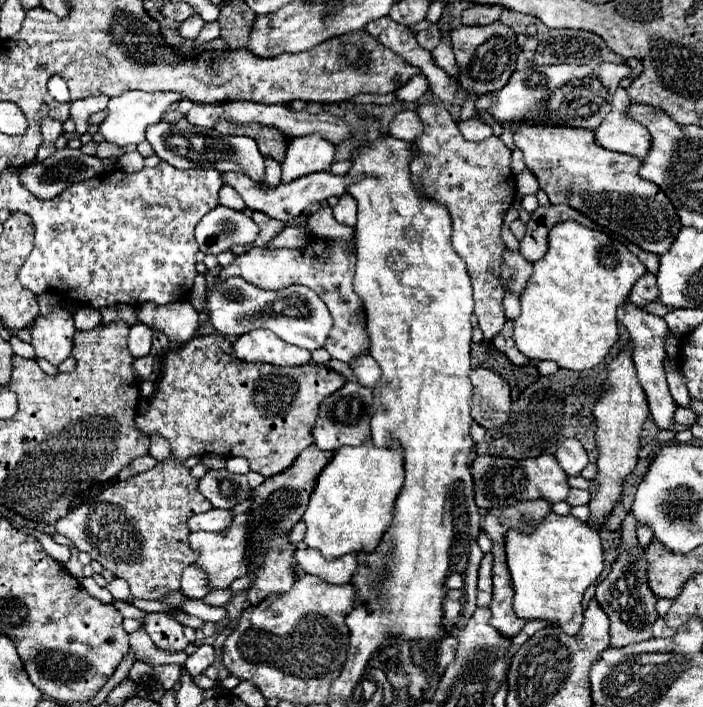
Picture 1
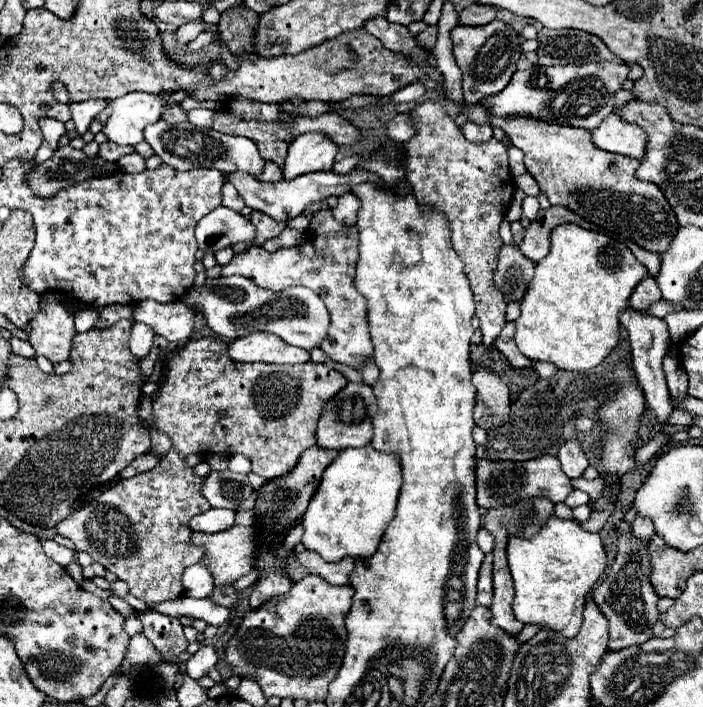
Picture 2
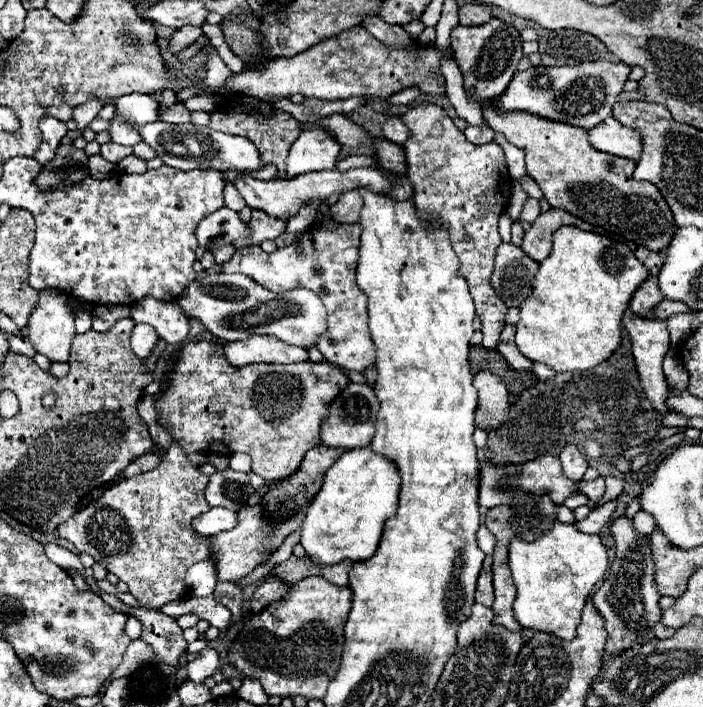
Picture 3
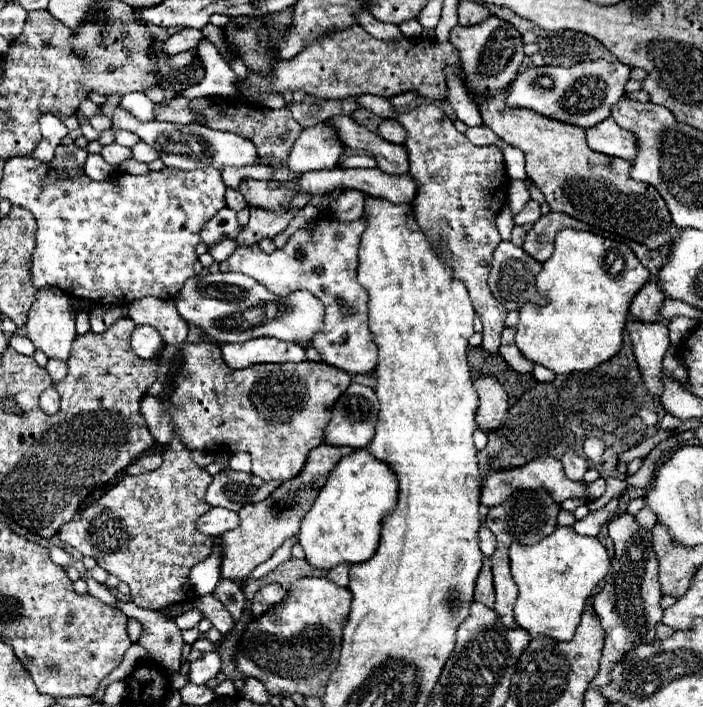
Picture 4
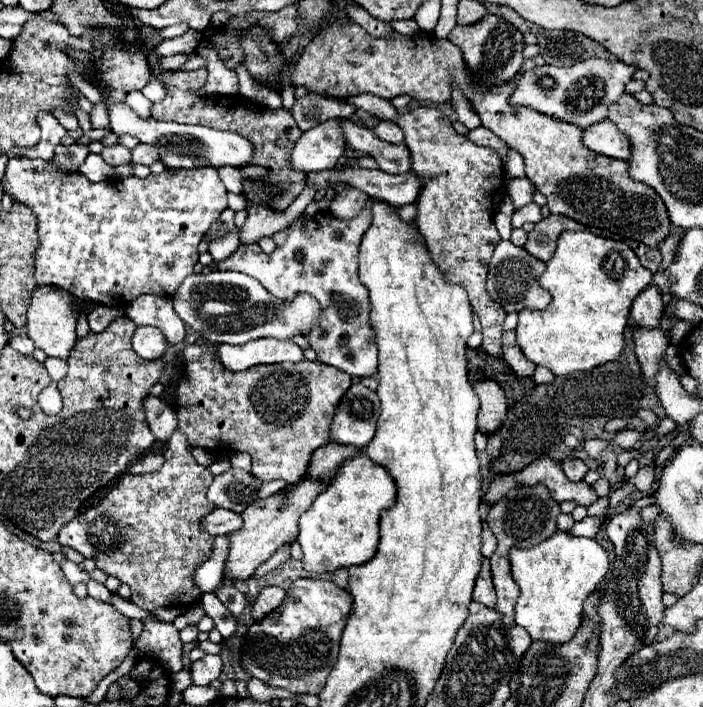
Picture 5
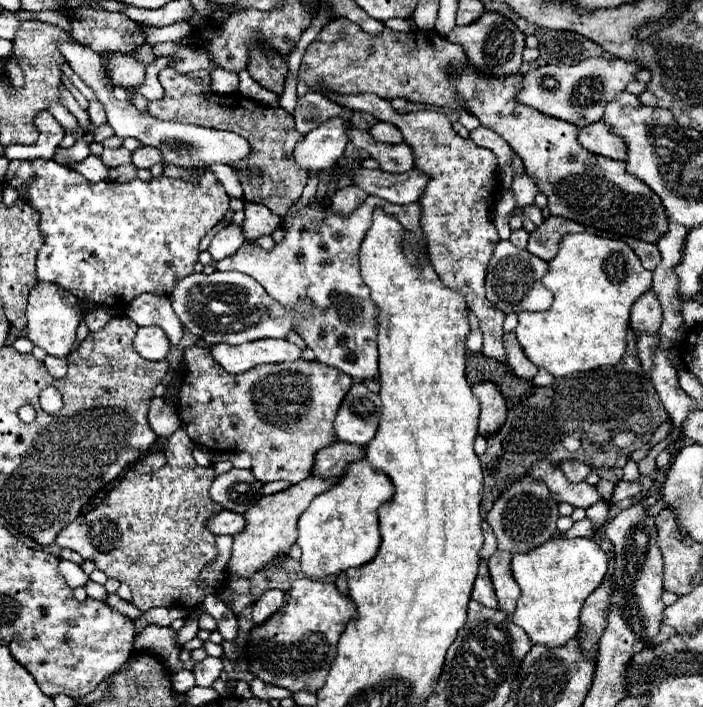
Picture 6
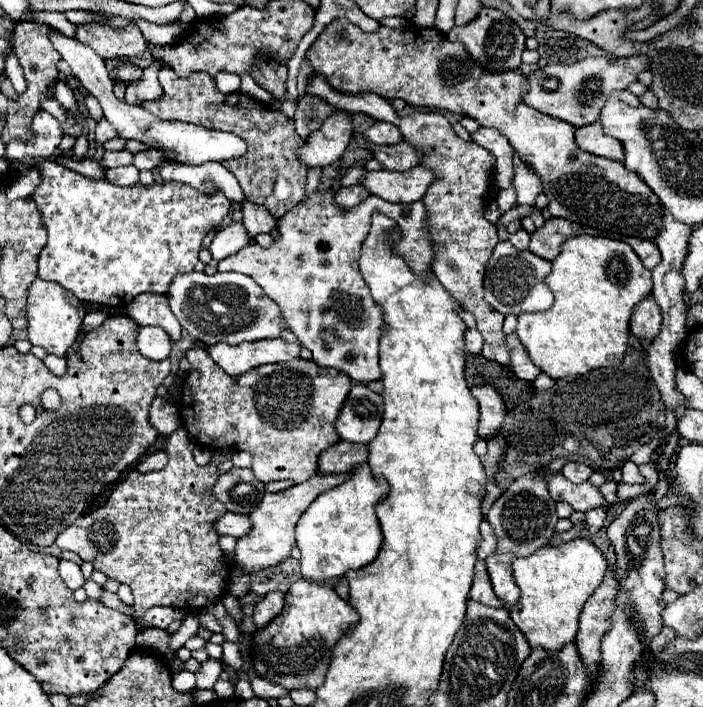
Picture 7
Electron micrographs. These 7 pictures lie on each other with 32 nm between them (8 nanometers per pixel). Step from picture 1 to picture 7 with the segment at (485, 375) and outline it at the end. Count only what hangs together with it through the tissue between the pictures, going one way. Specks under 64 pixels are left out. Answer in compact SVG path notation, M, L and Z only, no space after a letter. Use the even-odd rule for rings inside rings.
M484 384L484 386L474 386L472 396L480 404L480 426L478 426L478 436L480 438L490 438L498 432L498 428L504 422L506 416L506 406L502 396L496 392L494 386Z

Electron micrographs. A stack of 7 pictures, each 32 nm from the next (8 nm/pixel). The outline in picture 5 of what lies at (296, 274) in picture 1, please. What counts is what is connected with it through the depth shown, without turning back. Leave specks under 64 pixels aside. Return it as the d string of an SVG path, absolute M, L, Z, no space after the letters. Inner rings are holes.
M368 202L360 216L340 220L330 214L300 218L288 240L272 254L264 254L258 244L242 244L230 258L218 262L220 270L236 270L256 278L270 294L280 300L292 300L298 292L310 292L322 306L320 328L308 334L318 360L350 376L372 376L376 372L378 350L370 328L368 290L358 280L358 246L370 224Z

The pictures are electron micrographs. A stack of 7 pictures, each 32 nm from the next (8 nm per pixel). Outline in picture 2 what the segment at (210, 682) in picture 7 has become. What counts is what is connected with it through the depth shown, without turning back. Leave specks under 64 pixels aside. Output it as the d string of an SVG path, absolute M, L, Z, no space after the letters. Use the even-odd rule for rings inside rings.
M202 646L196 654L190 656L190 660L186 662L186 672L190 678L202 678L208 674L210 668L214 668L218 656L216 656L216 650L212 646Z

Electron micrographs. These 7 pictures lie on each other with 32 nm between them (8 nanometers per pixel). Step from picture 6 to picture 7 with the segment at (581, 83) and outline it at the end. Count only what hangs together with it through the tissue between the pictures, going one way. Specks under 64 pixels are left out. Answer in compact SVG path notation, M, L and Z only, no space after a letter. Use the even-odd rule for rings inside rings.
M640 56L632 58L584 58L570 66L544 66L526 76L528 92L522 102L536 108L542 114L570 122L580 128L600 118L600 112L614 90L624 90L636 76L648 68L648 60Z

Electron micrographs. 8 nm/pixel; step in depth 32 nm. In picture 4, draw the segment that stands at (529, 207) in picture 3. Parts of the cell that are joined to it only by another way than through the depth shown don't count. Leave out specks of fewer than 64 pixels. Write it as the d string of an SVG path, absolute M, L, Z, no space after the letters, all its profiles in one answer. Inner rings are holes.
M530 200L530 202L522 208L522 212L518 212L518 214L514 216L514 224L526 224L526 222L534 224L538 218L540 218L540 204L534 202L534 200Z

